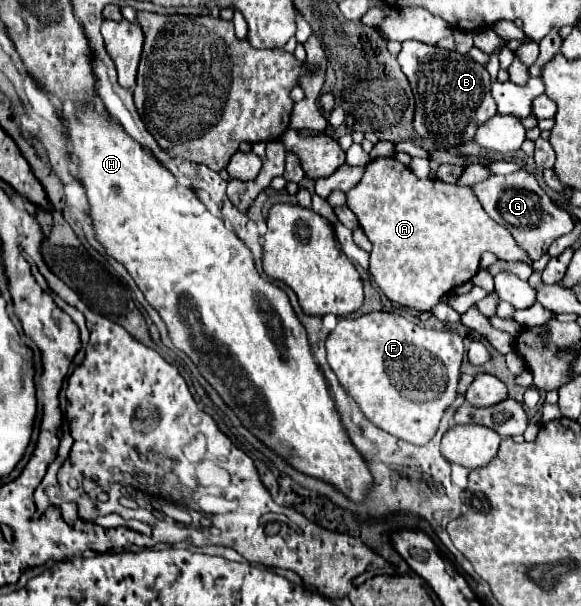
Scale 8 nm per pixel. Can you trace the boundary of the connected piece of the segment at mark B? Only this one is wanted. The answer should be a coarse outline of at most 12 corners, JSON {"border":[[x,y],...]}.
{"border":[[408,40],[398,64],[412,126],[436,148],[498,114],[468,54]]}

